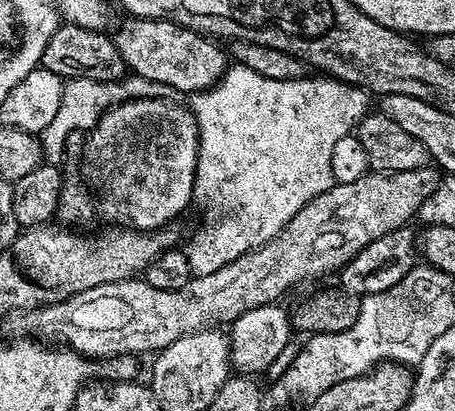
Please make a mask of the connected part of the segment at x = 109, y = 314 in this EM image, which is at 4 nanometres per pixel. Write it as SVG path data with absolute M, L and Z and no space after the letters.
M434 166L389 174L371 171L356 182L334 184L328 191L321 192L319 196L308 201L273 240L265 241L243 256L237 256L222 268L215 268L202 274L206 276L195 275L183 288L177 290L157 288L147 284L142 278L117 280L111 284L101 284L83 292L75 292L73 296L67 296L65 300L60 300L56 304L39 306L27 311L19 315L22 317L19 318L18 324L23 328L23 333L39 332L42 336L51 336L56 340L54 342L61 342L67 349L73 349L87 358L143 354L142 352L157 354L162 349L172 346L172 342L176 342L181 336L222 326L218 324L229 325L231 321L254 307L281 301L281 296L293 284L346 264L371 240L401 229L406 224L405 220L417 213L424 198L428 198L428 194L436 190L439 179L439 169Z

